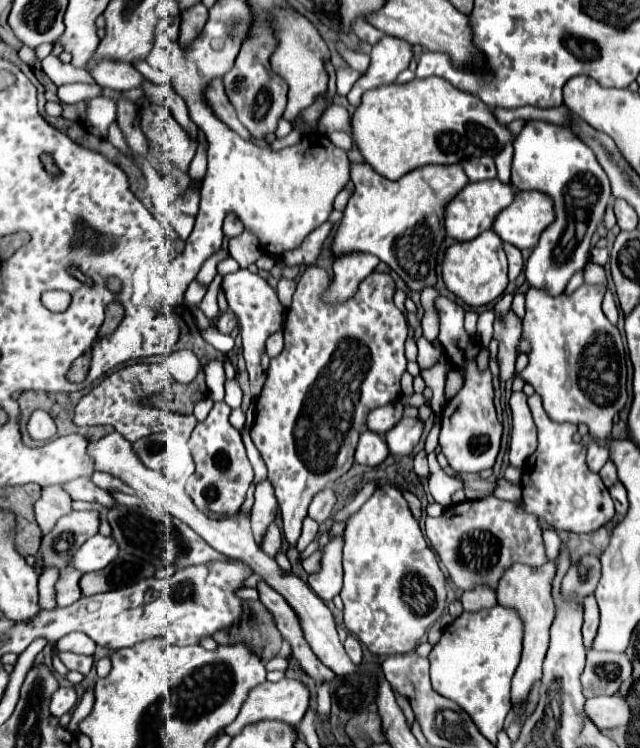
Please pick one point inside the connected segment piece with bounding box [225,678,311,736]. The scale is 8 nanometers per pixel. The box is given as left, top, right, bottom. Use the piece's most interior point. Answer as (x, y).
(287, 700)

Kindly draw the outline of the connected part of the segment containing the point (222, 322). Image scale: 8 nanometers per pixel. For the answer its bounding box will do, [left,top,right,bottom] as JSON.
[217,312,237,334]

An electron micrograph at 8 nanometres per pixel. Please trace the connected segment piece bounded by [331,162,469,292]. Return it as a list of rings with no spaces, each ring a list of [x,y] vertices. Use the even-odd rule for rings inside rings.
[[[351,162],[351,180],[355,192],[347,202],[339,228],[331,242],[333,256],[349,252],[375,254],[381,262],[393,268],[409,286],[409,290],[421,292],[427,286],[437,284],[437,254],[445,242],[445,208],[469,184],[461,164],[453,166],[421,166],[397,182],[383,178],[367,162]]]

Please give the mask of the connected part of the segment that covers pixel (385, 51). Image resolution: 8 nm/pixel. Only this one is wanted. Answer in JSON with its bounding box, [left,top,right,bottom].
[347,36,411,106]

